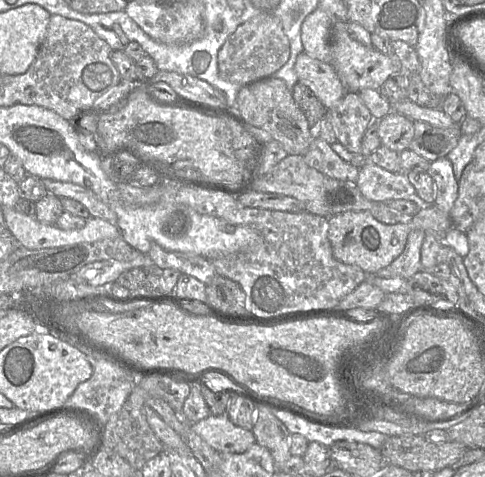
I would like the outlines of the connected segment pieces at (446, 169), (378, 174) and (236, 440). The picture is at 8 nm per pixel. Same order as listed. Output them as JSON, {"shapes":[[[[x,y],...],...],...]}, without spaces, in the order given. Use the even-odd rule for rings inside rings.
{"shapes":[[[[442,157],[430,163],[427,171],[434,181],[436,188],[436,205],[444,212],[449,213],[458,196],[458,181],[453,172],[452,162]]],[[[368,157],[359,168],[356,185],[362,195],[370,201],[387,202],[395,199],[419,201],[407,173],[387,171],[368,162]]],[[[227,414],[210,415],[192,429],[220,454],[241,454],[256,443],[253,432],[234,425]]]]}

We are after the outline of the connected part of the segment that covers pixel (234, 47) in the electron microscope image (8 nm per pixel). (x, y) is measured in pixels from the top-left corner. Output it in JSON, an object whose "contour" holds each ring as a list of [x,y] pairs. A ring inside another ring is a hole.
{"contour":[[[257,16],[239,25],[229,35],[217,55],[219,76],[229,82],[249,84],[273,75],[289,59],[289,39],[281,20],[272,16]]]}

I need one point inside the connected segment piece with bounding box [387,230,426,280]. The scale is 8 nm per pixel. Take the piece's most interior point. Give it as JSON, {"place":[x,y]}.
{"place":[408,263]}

